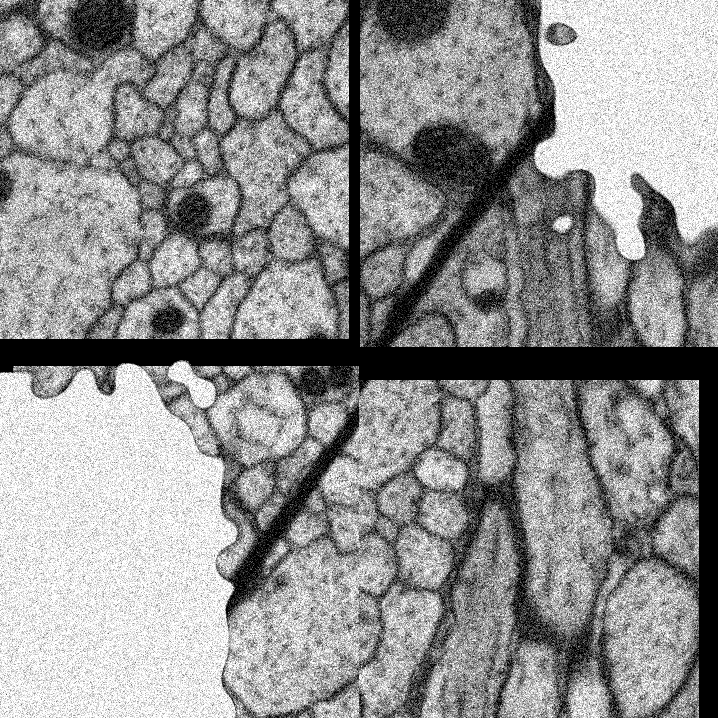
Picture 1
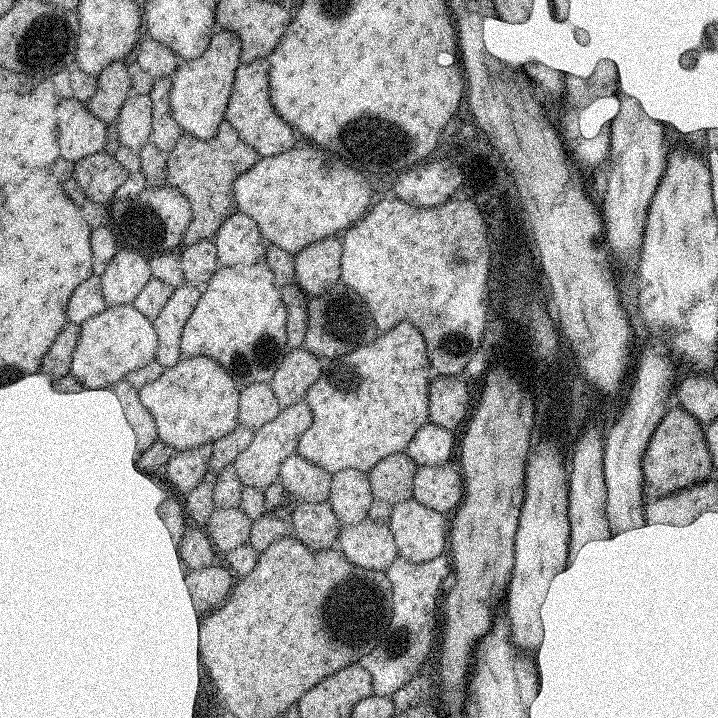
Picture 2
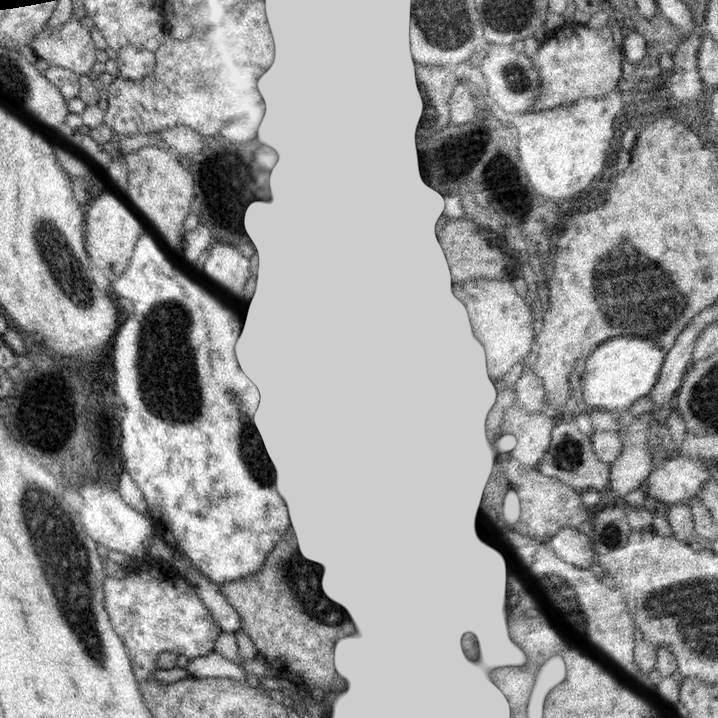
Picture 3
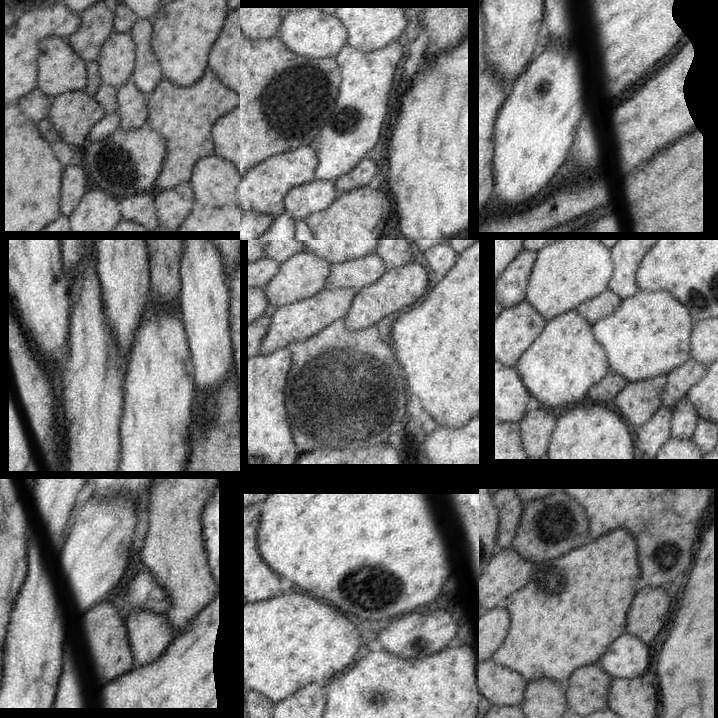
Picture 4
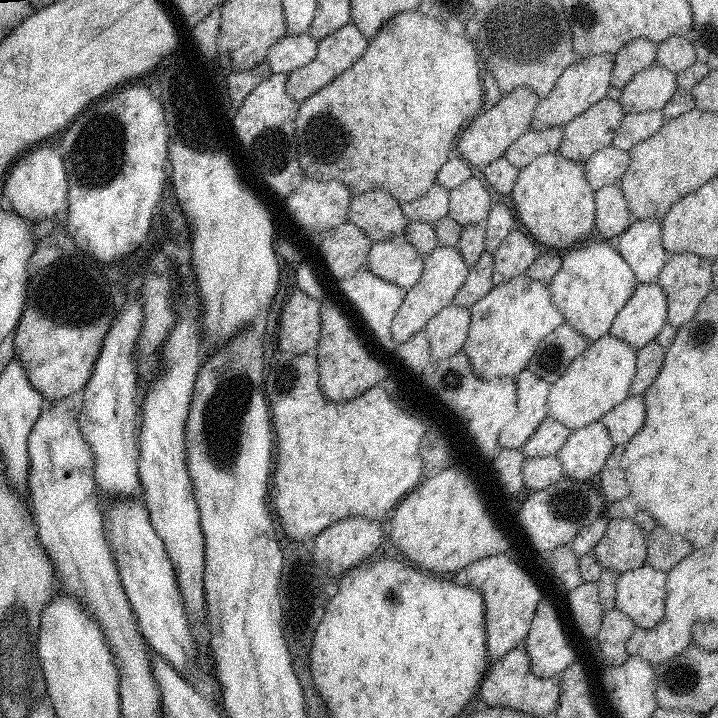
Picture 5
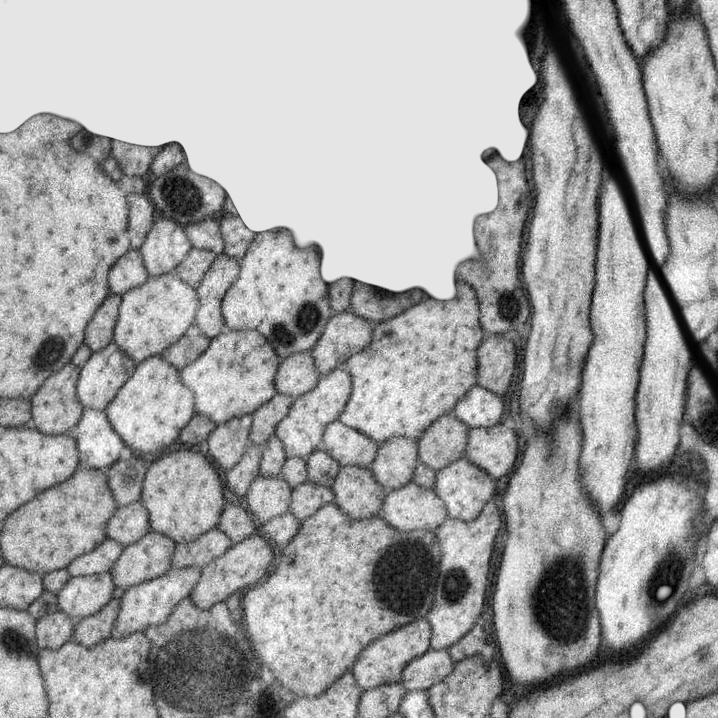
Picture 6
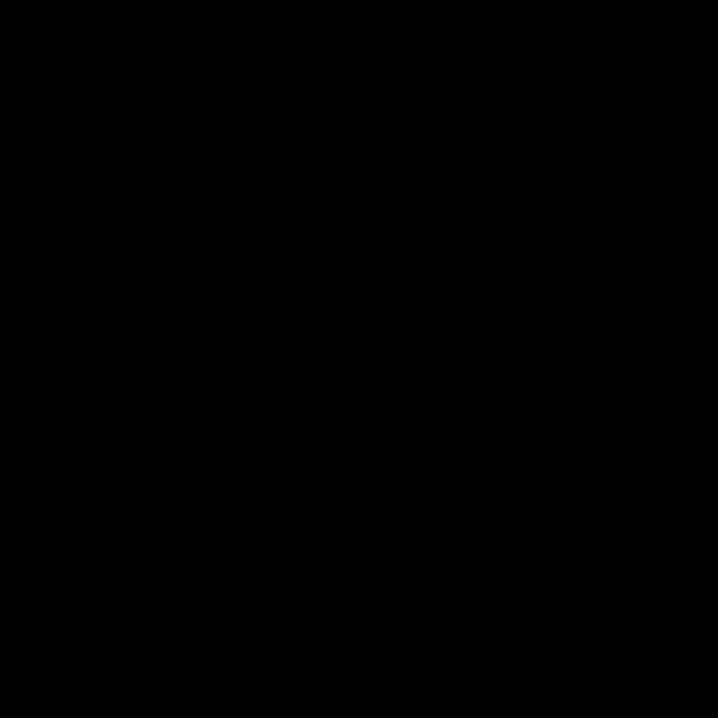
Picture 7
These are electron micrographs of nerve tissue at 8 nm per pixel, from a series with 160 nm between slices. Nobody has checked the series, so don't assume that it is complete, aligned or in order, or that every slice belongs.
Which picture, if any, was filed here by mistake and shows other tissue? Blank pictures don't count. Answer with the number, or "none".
3

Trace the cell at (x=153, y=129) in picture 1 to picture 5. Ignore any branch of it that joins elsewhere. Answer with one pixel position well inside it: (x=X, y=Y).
(x=642, y=592)

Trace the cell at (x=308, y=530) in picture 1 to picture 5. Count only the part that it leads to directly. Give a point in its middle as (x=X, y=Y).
(x=432, y=208)

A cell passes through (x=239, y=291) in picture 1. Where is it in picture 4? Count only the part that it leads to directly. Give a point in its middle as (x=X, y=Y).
(x=627, y=253)

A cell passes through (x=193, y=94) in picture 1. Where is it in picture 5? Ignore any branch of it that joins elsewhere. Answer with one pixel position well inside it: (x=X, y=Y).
(x=585, y=614)

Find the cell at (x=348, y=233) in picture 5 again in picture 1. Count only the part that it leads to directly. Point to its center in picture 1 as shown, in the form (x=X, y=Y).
(x=359, y=510)

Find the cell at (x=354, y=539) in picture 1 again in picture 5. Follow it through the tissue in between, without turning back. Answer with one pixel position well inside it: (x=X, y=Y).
(x=380, y=213)

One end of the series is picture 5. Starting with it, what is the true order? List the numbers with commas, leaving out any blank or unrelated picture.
5, 6, 4, 2, 1

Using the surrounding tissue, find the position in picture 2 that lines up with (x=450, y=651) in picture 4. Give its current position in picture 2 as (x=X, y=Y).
(x=448, y=203)

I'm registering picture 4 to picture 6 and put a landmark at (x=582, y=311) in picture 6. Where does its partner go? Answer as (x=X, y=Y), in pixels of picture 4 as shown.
(x=10, y=549)

